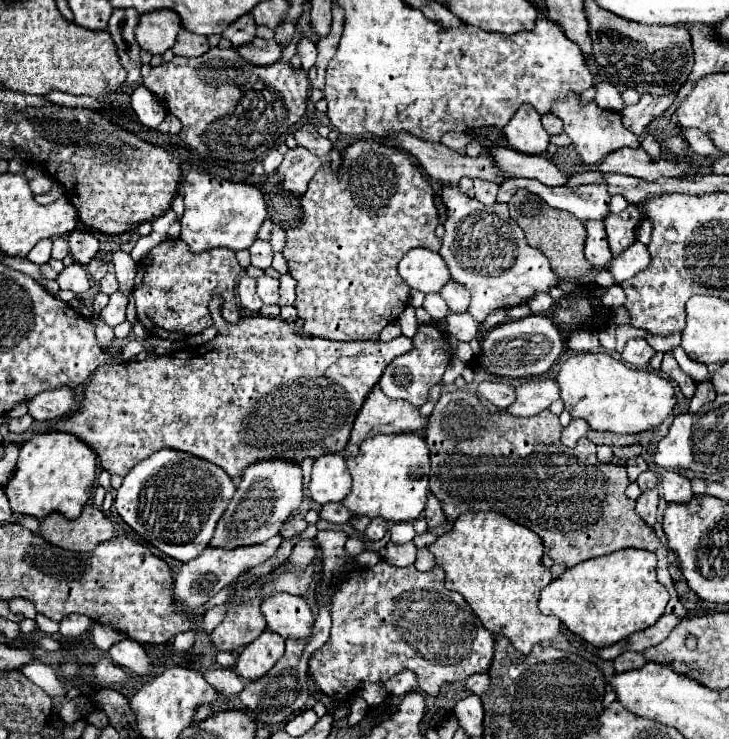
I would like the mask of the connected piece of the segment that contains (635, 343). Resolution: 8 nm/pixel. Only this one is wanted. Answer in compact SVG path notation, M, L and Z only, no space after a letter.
M632 338L626 342L622 358L636 368L646 368L654 354L656 354L656 350L644 338Z

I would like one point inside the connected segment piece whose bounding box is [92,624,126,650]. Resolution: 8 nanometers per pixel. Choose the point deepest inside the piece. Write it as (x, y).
(104, 637)

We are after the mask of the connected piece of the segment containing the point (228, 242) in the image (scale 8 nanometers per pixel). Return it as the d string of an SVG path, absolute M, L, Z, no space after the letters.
M188 174L182 182L184 190L184 214L180 218L182 230L180 238L188 244L188 248L196 254L212 250L212 248L230 248L242 250L250 248L256 240L258 228L266 218L264 196L256 186L228 182L210 174Z

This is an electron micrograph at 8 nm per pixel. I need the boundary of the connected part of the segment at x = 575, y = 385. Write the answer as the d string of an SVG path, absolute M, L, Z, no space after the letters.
M574 354L570 356L558 376L560 398L572 418L582 418L592 430L608 430L616 434L638 434L664 422L672 412L676 398L668 378L658 372L634 370L618 362L610 354Z

